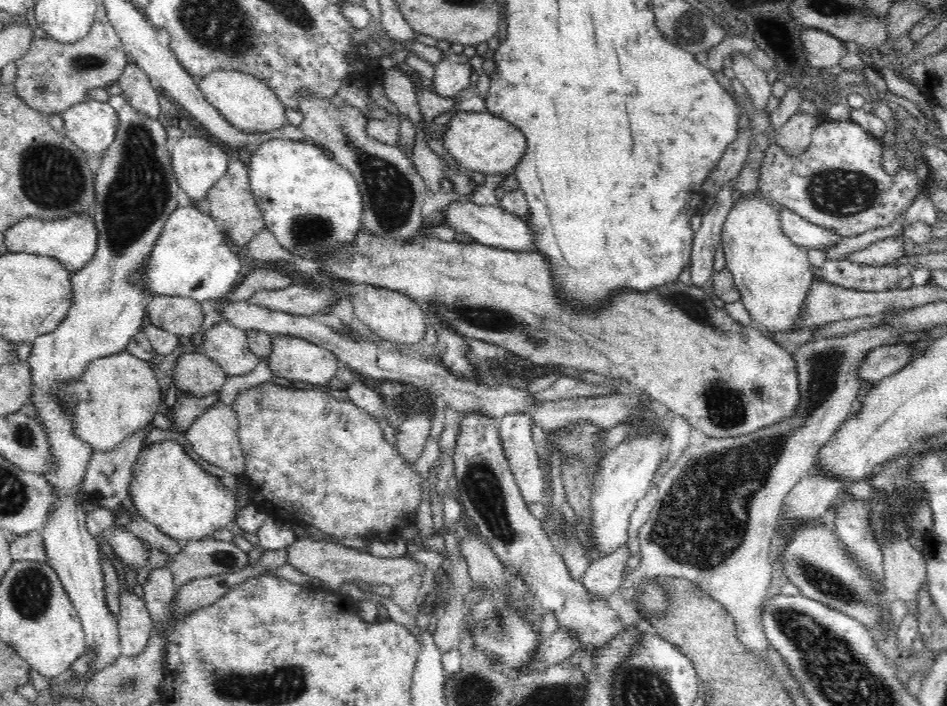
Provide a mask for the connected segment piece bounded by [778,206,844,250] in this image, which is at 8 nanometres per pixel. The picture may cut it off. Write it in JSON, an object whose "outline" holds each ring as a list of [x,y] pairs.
{"outline":[[[778,206],[778,213],[780,213],[782,231],[795,245],[824,250],[844,240],[844,236],[838,235],[834,230],[812,224],[787,208]]]}

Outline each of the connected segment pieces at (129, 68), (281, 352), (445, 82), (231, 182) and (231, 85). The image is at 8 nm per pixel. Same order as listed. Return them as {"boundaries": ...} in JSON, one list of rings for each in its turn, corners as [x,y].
{"boundaries":[[[[128,64],[117,82],[132,107],[150,118],[159,118],[161,91],[140,66]]],[[[272,336],[272,349],[266,358],[274,377],[288,379],[288,381],[302,381],[312,385],[326,385],[336,377],[338,359],[327,348],[312,344],[306,339],[296,336]]],[[[450,52],[435,64],[435,76],[432,79],[433,88],[442,97],[456,97],[470,86],[472,71],[470,58],[463,53]]],[[[230,160],[226,175],[222,177],[206,194],[210,202],[210,215],[218,220],[226,231],[226,237],[231,244],[247,245],[254,235],[262,232],[265,226],[265,218],[262,217],[259,206],[253,197],[249,183],[249,166],[242,160]]],[[[214,70],[208,76],[202,76],[196,81],[206,100],[238,130],[256,134],[256,132],[280,130],[288,123],[286,120],[287,108],[283,102],[270,87],[255,76],[233,70]]]]}

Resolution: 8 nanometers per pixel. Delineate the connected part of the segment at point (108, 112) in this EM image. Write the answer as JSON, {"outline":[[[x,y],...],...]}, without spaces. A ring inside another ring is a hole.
{"outline":[[[95,99],[82,101],[62,115],[63,133],[88,154],[103,156],[103,152],[116,138],[120,119],[109,102]]]}

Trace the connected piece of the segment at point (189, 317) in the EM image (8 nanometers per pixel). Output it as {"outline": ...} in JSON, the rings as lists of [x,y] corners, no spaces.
{"outline":[[[152,296],[146,302],[146,312],[152,325],[178,336],[192,336],[204,324],[200,303],[183,296]]]}

